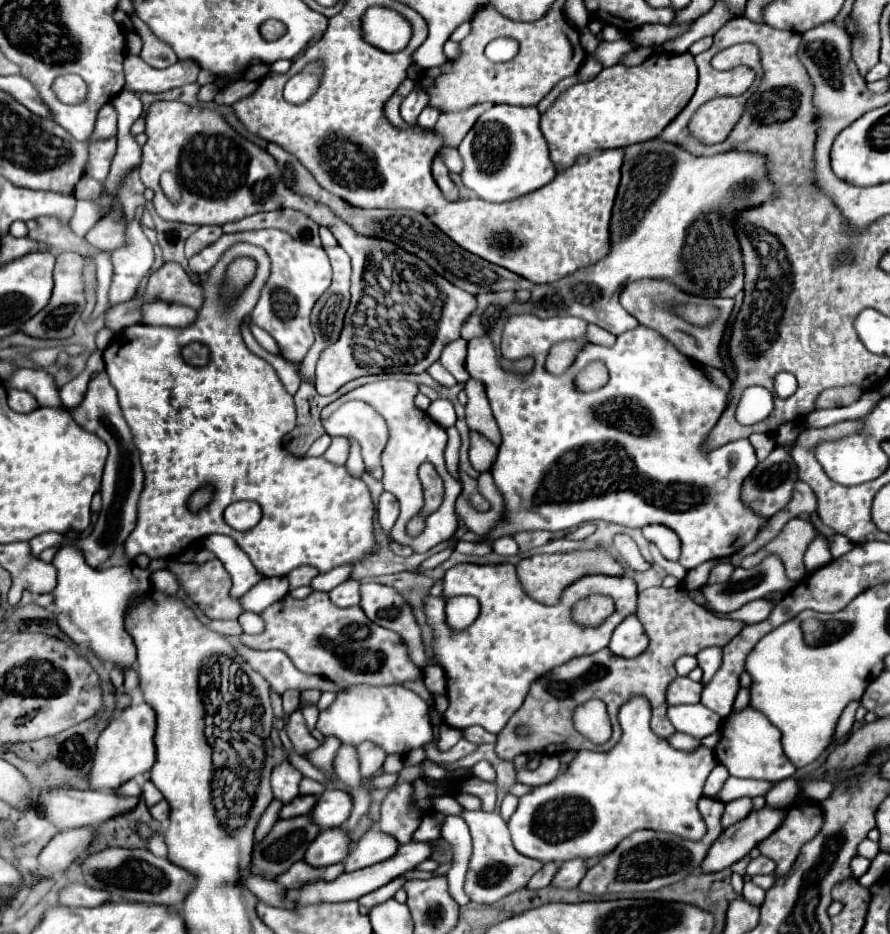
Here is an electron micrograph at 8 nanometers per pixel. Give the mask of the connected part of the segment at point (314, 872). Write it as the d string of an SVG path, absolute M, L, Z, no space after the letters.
M298 861L298 863L294 863L294 865L290 867L290 871L278 875L276 881L278 881L282 887L286 887L286 889L290 889L290 887L296 889L296 885L306 883L306 881L310 881L312 877L316 879L316 877L320 877L320 875L322 875L322 869L314 869L314 867L310 867L308 863Z

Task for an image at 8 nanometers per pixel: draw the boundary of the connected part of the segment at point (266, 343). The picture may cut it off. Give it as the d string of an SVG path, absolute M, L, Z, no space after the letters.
M252 327L252 335L256 337L256 341L268 351L268 353L272 353L272 355L280 355L280 349L278 349L278 345L276 345L276 341L264 331L264 329L260 329L260 327Z

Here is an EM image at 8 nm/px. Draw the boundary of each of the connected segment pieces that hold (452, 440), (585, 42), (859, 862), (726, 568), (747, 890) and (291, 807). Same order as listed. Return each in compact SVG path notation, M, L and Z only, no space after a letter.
M456 427L446 429L448 433L448 443L446 443L446 467L450 469L450 473L458 475L458 449L460 449L460 435L456 431Z
M582 29L582 33L580 33L580 43L582 43L582 47L586 49L586 53L592 53L592 51L596 49L596 45L600 43L600 39L598 39L596 35L592 35L588 29Z
M854 857L852 859L852 863L850 863L850 869L852 869L852 875L858 879L858 877L862 877L866 871L868 871L868 867L870 867L870 859L864 859L864 857Z
M716 565L708 575L708 583L718 583L718 579L728 579L732 571L734 571L732 565Z
M746 881L746 883L744 883L742 897L744 897L744 899L748 899L750 903L754 903L754 905L762 905L762 901L764 901L764 895L766 895L766 891L764 891L762 887L754 885L752 881Z
M298 795L298 797L296 797L296 799L292 799L290 803L282 805L282 809L280 809L280 813L278 813L278 815L280 815L280 819L292 819L292 817L308 815L308 813L312 811L314 803L316 803L316 797L312 797L312 795L302 797L302 795Z

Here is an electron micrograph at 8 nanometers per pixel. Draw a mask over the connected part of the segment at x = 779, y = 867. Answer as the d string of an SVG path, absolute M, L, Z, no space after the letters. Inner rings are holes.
M804 801L802 807L790 807L780 827L768 839L758 843L760 853L776 861L776 875L784 875L788 871L796 861L800 847L820 833L822 821L822 809L812 805L812 801ZM804 805L810 813L806 813Z

